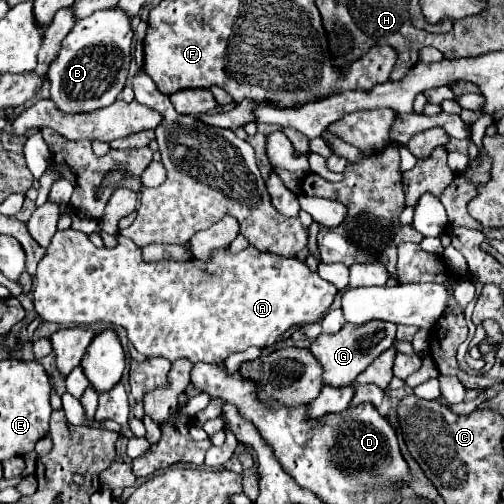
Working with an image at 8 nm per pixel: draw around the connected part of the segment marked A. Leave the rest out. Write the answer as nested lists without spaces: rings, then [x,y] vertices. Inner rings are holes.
[[[65,229],[65,231],[57,231],[53,235],[53,241],[49,243],[43,259],[39,261],[39,267],[37,267],[37,275],[35,275],[35,289],[33,289],[33,301],[35,301],[35,311],[45,319],[45,321],[53,321],[53,323],[95,323],[95,321],[105,321],[105,323],[115,323],[115,325],[121,325],[127,329],[127,337],[129,341],[135,345],[135,349],[147,357],[165,357],[169,359],[171,363],[185,357],[193,363],[223,363],[231,353],[237,353],[237,351],[245,351],[247,347],[251,345],[257,345],[257,347],[269,347],[273,345],[275,341],[279,341],[281,333],[285,333],[289,327],[293,325],[305,325],[305,323],[315,323],[319,321],[327,309],[331,307],[333,299],[337,295],[337,289],[335,285],[331,285],[329,281],[321,279],[317,273],[313,273],[303,259],[287,259],[287,257],[281,257],[281,255],[271,255],[271,253],[261,253],[253,247],[247,247],[245,251],[241,251],[239,255],[231,255],[229,249],[223,249],[223,251],[215,251],[211,261],[197,261],[197,259],[191,259],[191,261],[171,261],[171,259],[165,259],[165,261],[157,261],[157,263],[145,263],[141,259],[141,249],[129,241],[127,237],[119,237],[119,243],[115,249],[97,249],[89,237],[81,231],[75,231],[75,229]]]

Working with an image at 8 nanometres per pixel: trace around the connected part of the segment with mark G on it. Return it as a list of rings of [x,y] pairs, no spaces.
[[[367,321],[363,325],[347,323],[335,335],[319,335],[309,349],[323,365],[325,385],[347,385],[355,381],[361,369],[365,369],[375,357],[379,357],[385,349],[389,349],[395,343],[395,331],[397,331],[397,325],[389,321]]]

